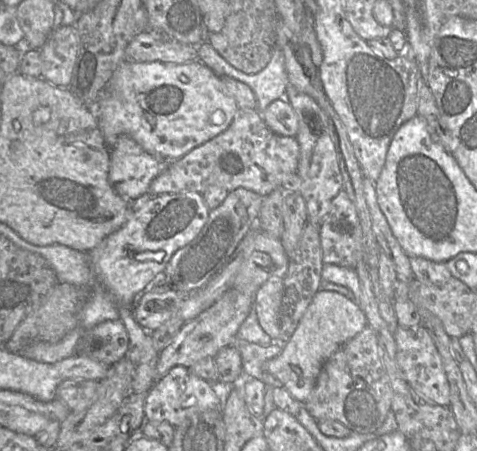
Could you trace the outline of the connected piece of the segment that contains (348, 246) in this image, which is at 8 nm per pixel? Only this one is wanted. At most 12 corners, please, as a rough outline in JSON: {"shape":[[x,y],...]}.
{"shape":[[341,189],[319,226],[324,263],[355,269],[363,235]]}

